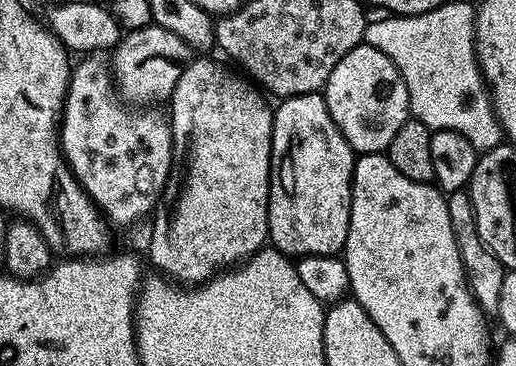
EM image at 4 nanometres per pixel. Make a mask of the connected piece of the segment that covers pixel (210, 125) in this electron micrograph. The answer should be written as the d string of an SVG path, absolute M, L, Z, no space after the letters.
M197 56L190 61L183 76L179 76L179 84L175 84L173 95L167 100L169 127L173 137L173 169L169 176L169 183L165 185L165 191L161 193L159 205L151 215L153 231L149 234L149 258L157 269L154 271L160 272L164 277L178 284L207 282L217 274L236 267L262 249L269 236L269 173L271 172L271 144L273 143L273 110L265 103L266 95L248 77L242 76L224 61L216 62L215 59L209 57L213 56Z

